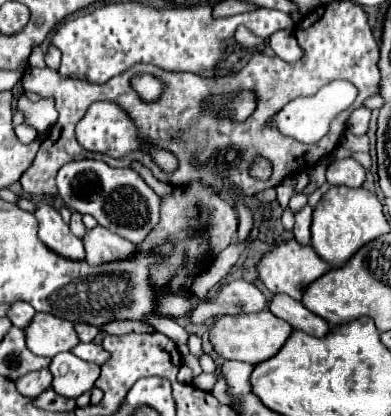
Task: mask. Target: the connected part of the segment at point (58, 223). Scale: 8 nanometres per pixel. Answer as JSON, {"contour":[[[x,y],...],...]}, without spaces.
{"contour":[[[39,206],[35,218],[39,220],[39,240],[51,252],[67,260],[85,260],[83,242],[69,232],[69,226],[53,206]]]}

